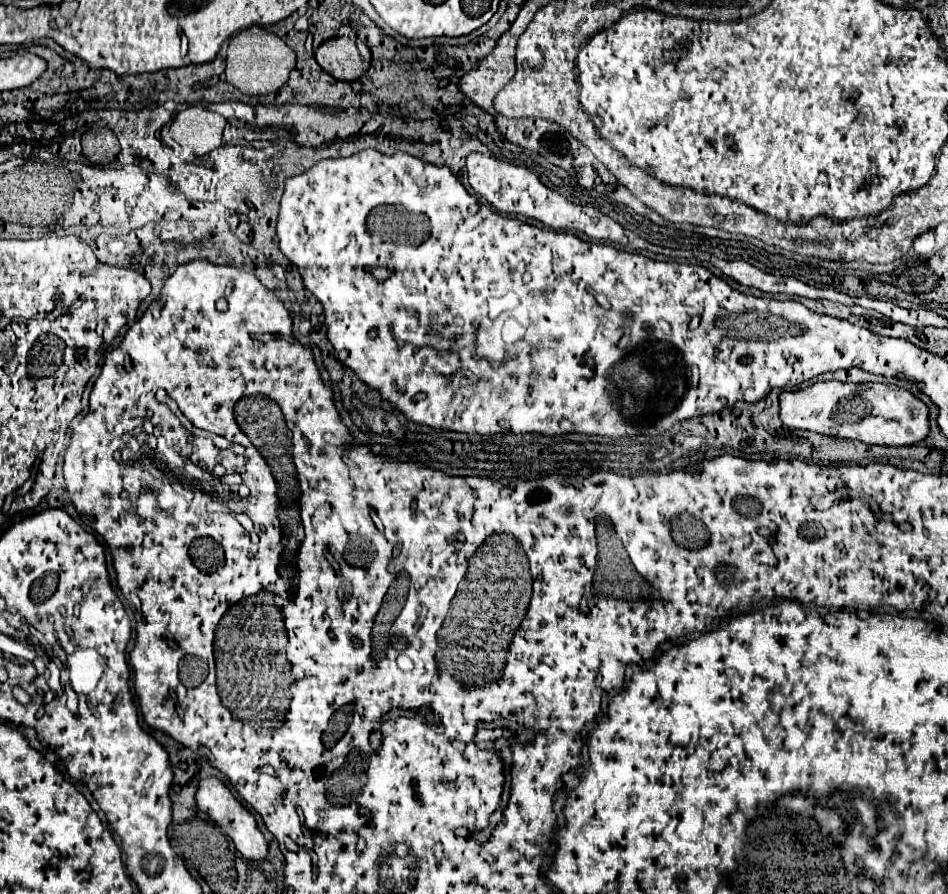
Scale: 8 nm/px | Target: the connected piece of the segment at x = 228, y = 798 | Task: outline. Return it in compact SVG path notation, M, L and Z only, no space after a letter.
M205 777L199 781L197 785L197 793L195 793L195 803L197 807L207 813L235 843L235 849L249 861L263 861L267 857L267 841L263 837L263 833L257 829L255 817L231 795L231 791L225 787L223 781L219 781L217 777Z

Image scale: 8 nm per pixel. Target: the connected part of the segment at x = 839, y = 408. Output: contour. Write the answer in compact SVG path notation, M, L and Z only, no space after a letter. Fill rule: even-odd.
M817 381L805 389L783 391L779 395L779 417L789 429L805 429L821 435L855 439L869 445L911 445L929 433L929 409L909 391L885 383L843 383L843 381Z

